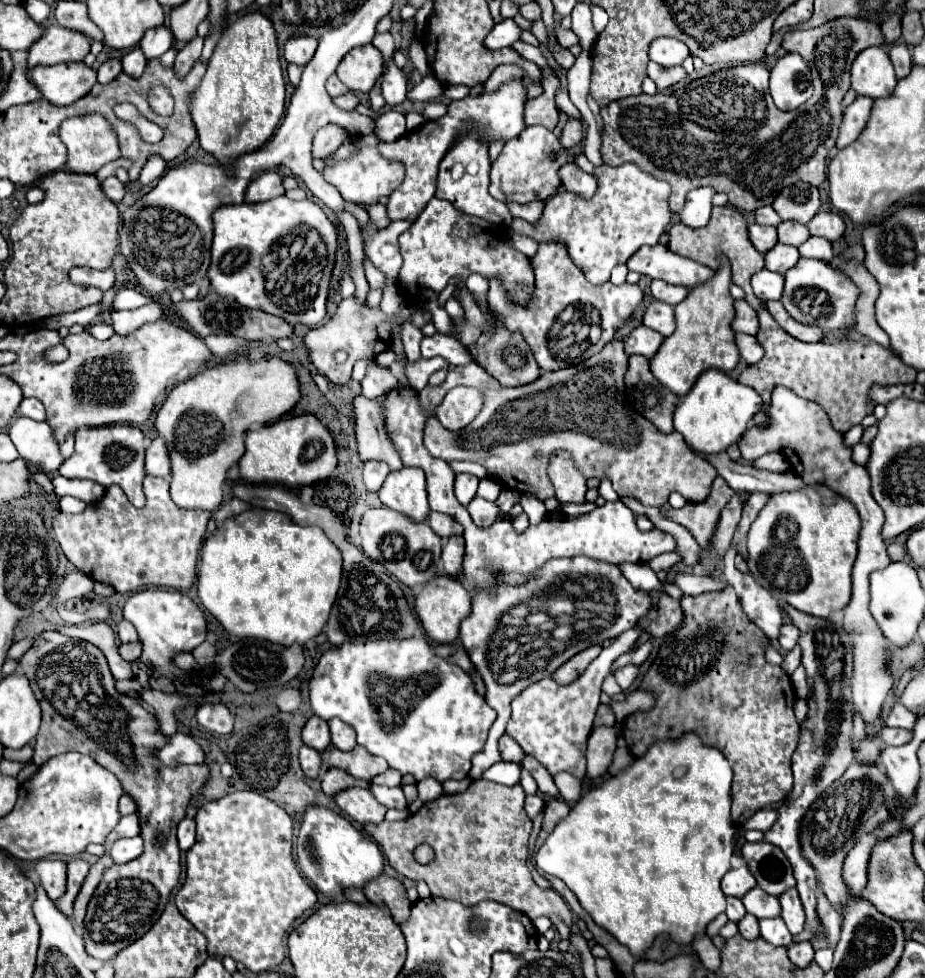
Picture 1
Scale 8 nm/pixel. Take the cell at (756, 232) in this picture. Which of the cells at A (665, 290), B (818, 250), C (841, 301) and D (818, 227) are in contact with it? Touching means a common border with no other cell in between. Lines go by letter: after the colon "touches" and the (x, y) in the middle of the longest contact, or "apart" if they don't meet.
A: apart
B: apart
C: apart
D: apart

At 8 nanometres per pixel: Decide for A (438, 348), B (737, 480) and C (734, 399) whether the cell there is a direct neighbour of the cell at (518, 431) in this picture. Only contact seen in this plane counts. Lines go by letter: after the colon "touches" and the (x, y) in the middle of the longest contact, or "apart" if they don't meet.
A: touches (463, 365)
B: touches (712, 464)
C: touches (687, 442)

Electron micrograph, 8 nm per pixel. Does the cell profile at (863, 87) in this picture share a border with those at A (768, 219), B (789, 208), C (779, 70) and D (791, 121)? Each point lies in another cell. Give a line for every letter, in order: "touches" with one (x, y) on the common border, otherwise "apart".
A: apart
B: apart
C: apart
D: touches (855, 58)

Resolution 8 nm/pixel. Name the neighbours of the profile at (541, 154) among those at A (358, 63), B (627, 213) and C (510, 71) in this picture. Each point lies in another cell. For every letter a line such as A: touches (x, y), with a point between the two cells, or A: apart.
A: apart
B: touches (553, 195)
C: apart

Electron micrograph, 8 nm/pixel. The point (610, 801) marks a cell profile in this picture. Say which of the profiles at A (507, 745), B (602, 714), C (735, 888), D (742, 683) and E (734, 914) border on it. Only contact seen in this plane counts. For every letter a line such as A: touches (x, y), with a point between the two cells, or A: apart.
A: apart
B: apart
C: touches (721, 882)
D: touches (705, 745)
E: touches (726, 904)

